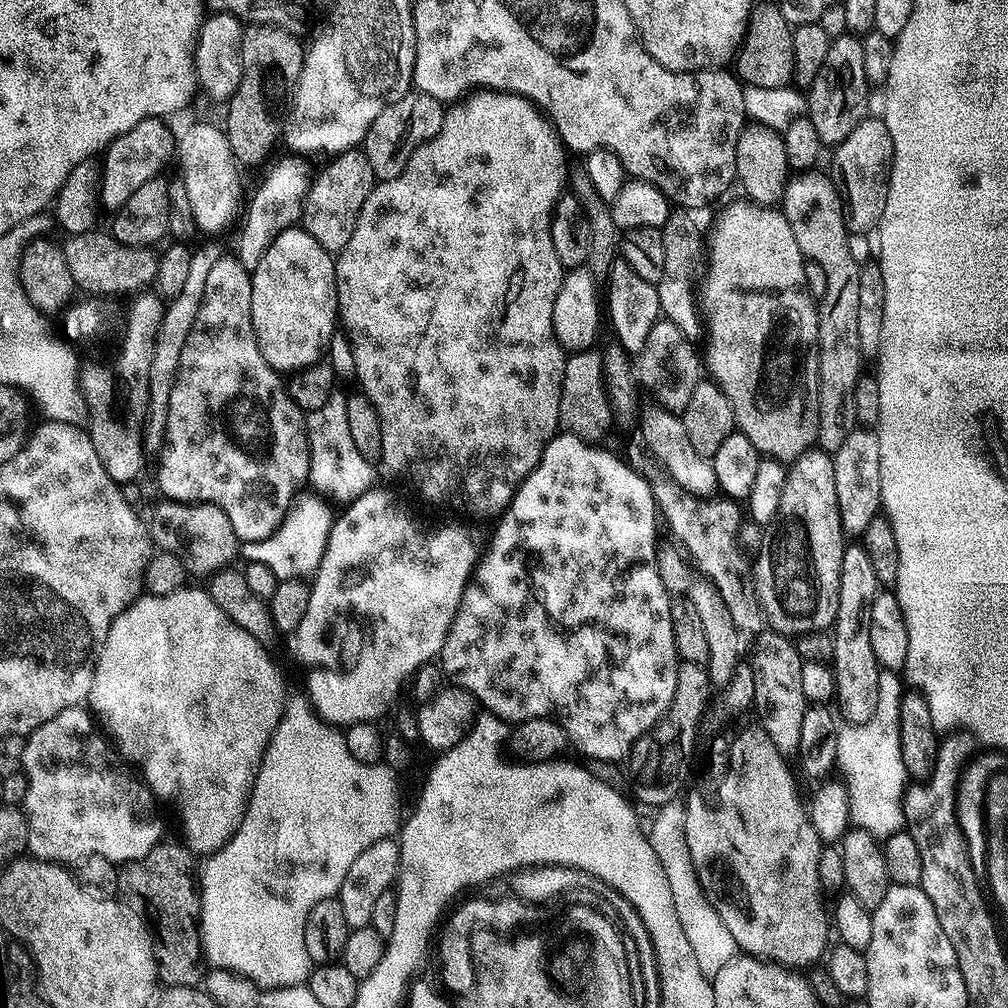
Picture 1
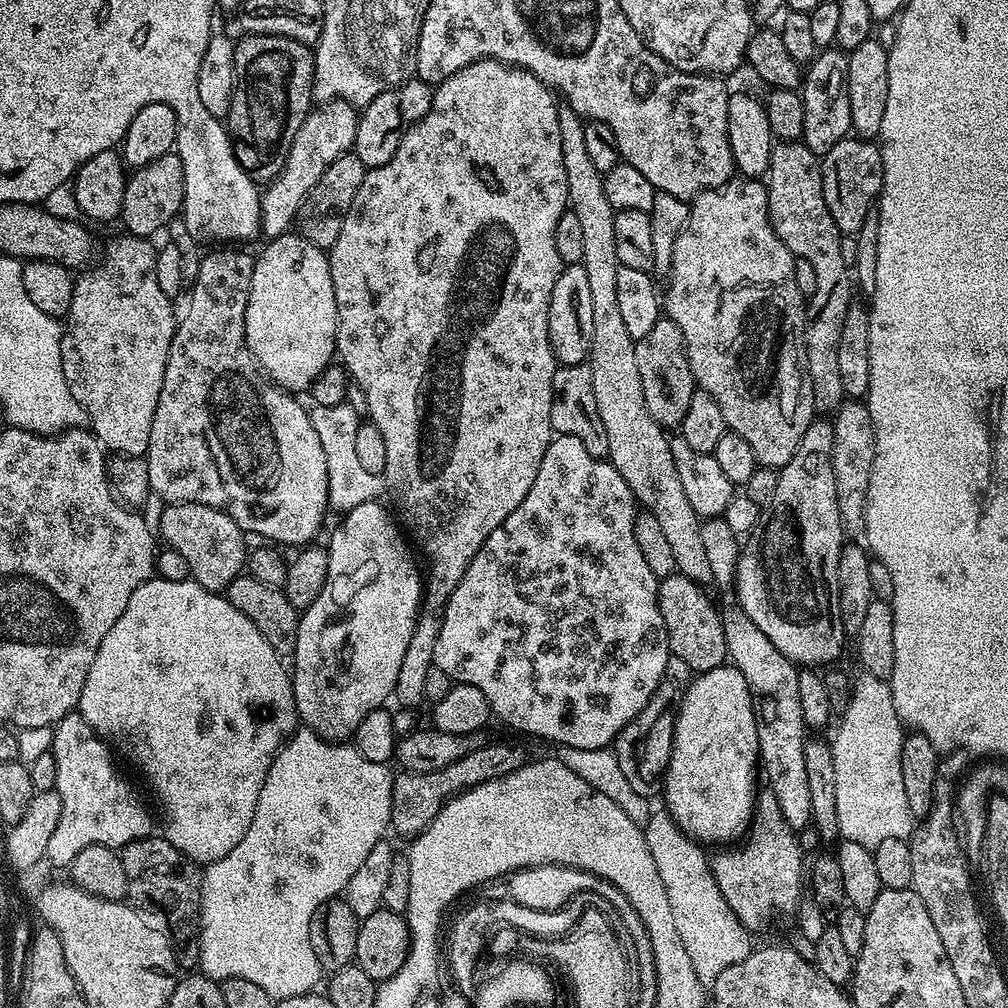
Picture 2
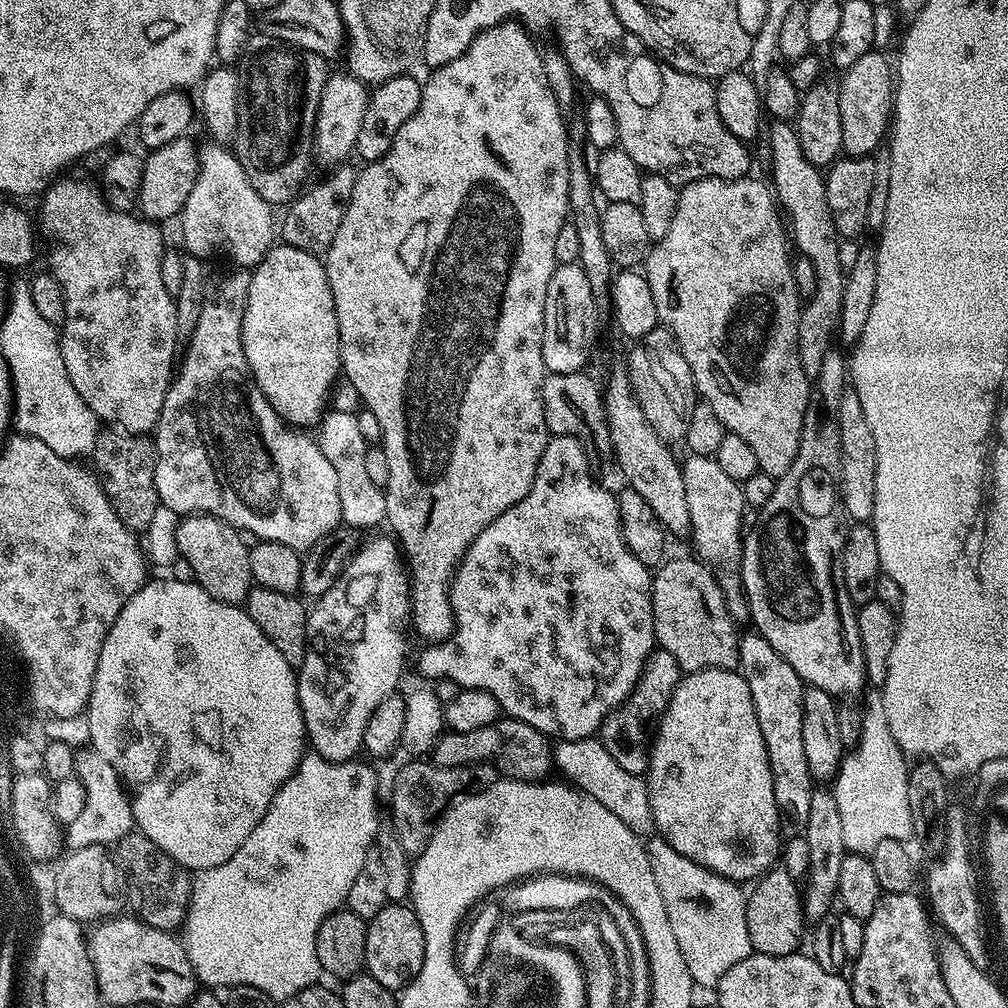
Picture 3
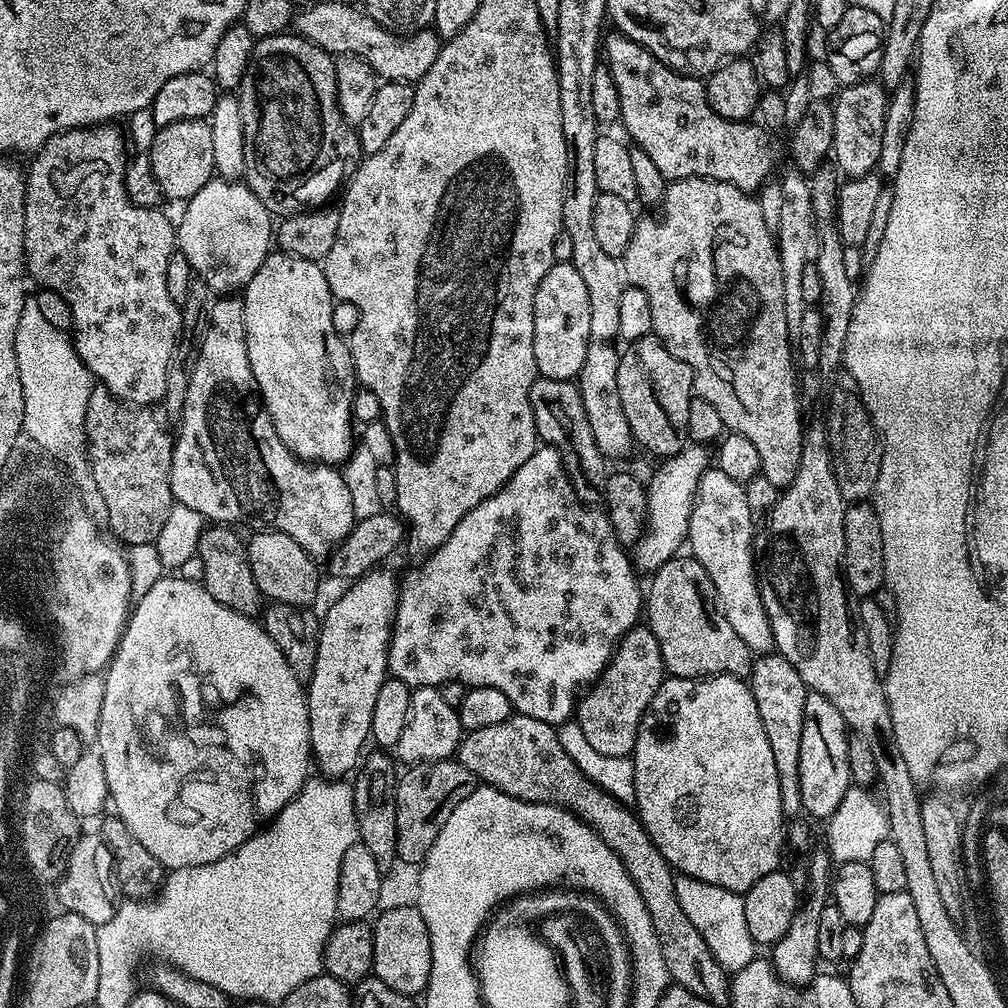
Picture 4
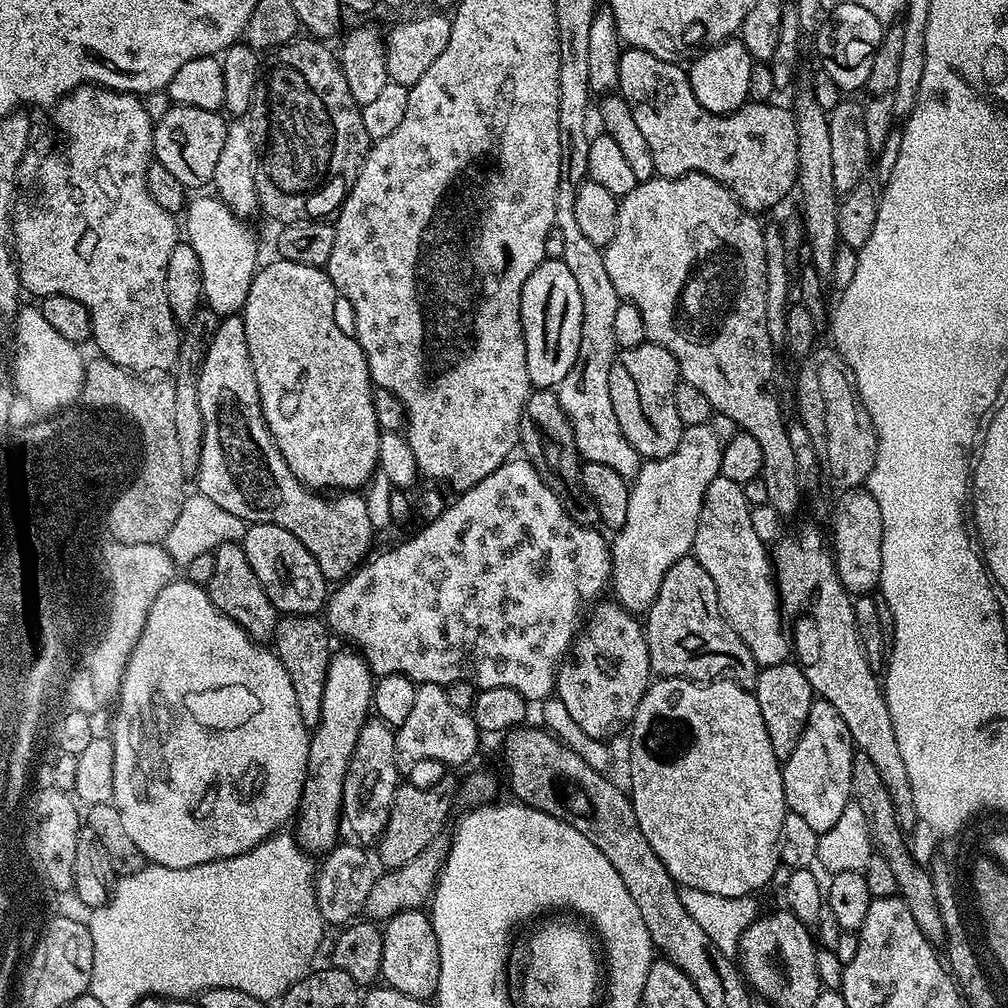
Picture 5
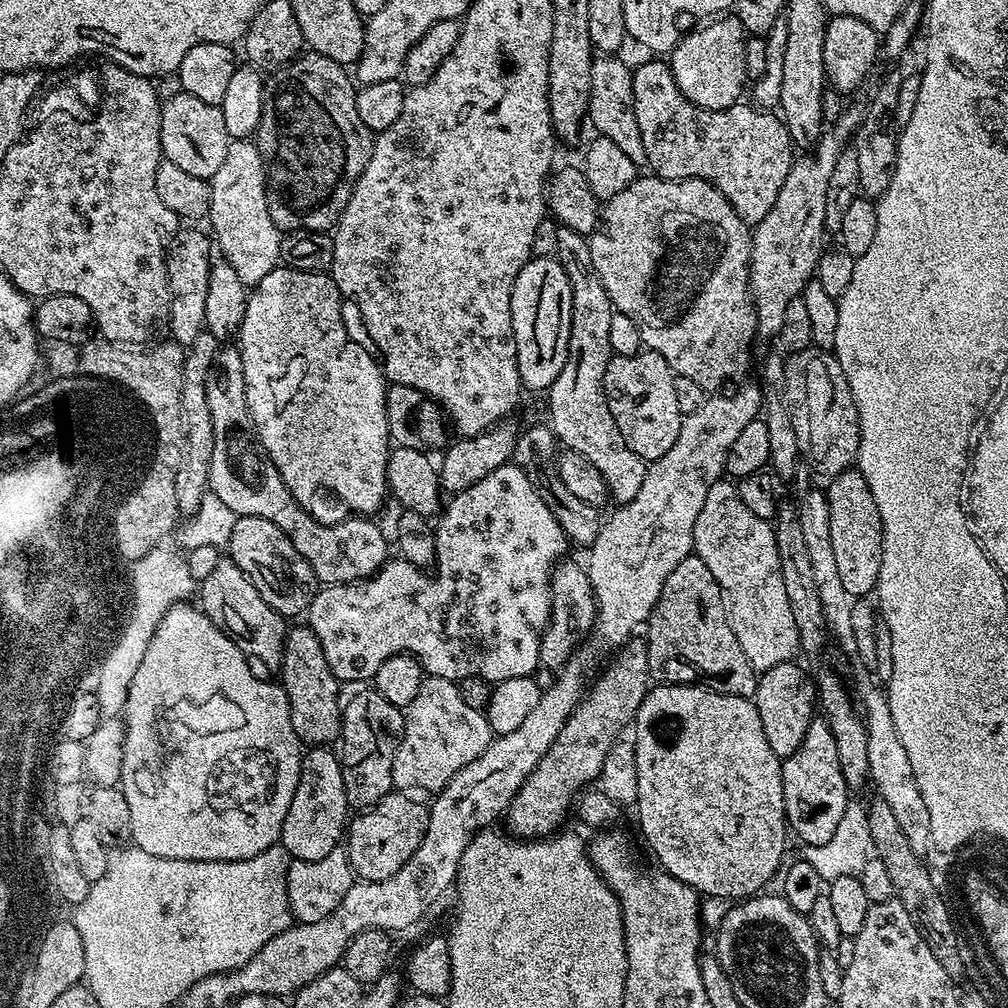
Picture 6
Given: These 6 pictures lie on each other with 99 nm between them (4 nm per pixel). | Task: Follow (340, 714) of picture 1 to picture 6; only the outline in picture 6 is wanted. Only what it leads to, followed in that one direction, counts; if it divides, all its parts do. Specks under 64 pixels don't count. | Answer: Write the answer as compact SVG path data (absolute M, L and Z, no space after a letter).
M312 746L301 755L300 777L298 786L294 790L294 798L290 798L290 810L286 810L286 822L282 822L279 847L288 853L292 860L317 860L326 858L330 850L341 847L346 836L346 825L350 820L348 795L342 778L340 757L328 746Z

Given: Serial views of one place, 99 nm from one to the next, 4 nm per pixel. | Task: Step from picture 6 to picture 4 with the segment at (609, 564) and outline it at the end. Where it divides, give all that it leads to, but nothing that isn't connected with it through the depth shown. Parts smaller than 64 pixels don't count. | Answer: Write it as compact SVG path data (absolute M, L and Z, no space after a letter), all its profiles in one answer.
M692 442L684 447L678 455L667 457L661 464L664 465L653 474L652 481L647 481L646 484L648 527L644 529L643 538L634 546L635 567L641 573L645 572L644 574L658 571L685 547L698 482L704 471L710 466L710 452L705 445Z

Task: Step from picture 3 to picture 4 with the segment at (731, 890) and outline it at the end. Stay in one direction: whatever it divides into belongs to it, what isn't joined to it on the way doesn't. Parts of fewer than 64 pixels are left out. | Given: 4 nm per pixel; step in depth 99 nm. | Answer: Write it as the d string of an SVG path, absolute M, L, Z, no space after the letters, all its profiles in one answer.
M681 875L676 876L676 893L686 918L690 918L694 930L702 934L702 942L710 946L710 954L714 954L718 966L722 966L725 972L734 974L742 970L742 966L750 966L750 962L757 959L758 945L746 926L744 897L741 893Z

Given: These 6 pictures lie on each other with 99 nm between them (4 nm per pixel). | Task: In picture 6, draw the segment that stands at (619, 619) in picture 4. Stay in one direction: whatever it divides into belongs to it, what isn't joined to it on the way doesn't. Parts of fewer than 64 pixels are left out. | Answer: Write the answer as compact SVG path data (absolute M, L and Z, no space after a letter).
M512 462L487 474L481 481L474 482L468 489L462 489L448 501L434 524L436 562L433 572L415 568L413 564L405 560L392 558L387 564L383 564L375 576L369 576L367 580L356 580L352 584L329 584L321 587L310 602L306 613L306 623L310 630L314 630L314 638L318 638L318 643L322 646L322 654L326 656L326 663L330 666L332 673L336 675L337 680L341 682L347 682L347 680L371 681L376 675L378 666L382 666L382 662L386 662L386 658L401 654L415 658L428 676L437 676L455 682L471 676L477 676L489 682L506 678L522 678L523 676L532 676L535 673L535 668L541 667L540 636L544 633L544 627L548 625L548 615L552 609L552 595L548 581L552 579L553 568L565 555L563 552L570 548L570 541L564 537L562 526L558 526L554 514L550 514L550 506L546 506L546 502L542 502L542 498L538 498L538 490L534 490L530 478L526 478L524 471Z

